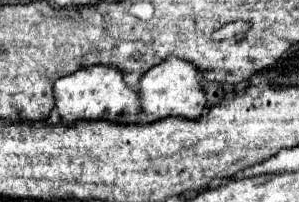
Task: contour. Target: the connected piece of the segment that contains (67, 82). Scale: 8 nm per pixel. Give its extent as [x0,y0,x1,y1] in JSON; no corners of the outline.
[55,65,143,125]

